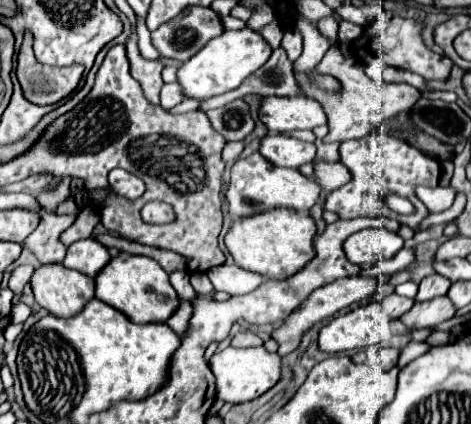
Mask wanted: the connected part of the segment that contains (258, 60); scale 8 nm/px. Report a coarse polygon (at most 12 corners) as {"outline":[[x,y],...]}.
{"outline":[[224,31],[176,73],[186,99],[236,89],[272,49],[256,31]]}

